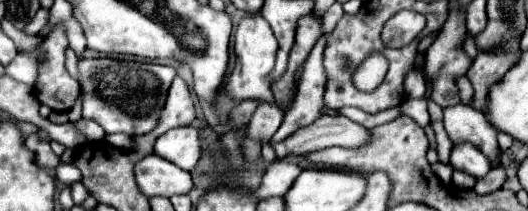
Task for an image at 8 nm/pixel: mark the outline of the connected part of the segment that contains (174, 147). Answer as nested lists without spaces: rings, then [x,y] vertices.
[[[175,127],[155,141],[155,153],[177,167],[191,171],[199,161],[199,139],[195,127]]]

